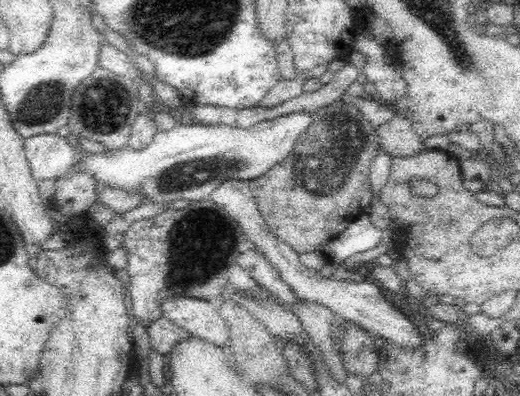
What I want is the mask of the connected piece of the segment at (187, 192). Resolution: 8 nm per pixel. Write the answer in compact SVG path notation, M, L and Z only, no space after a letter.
M311 111L292 112L271 120L264 120L249 126L249 128L233 128L232 126L205 126L204 124L178 124L171 130L158 132L153 140L142 149L109 149L108 153L87 153L83 149L75 150L69 143L67 132L61 133L41 133L26 138L23 143L25 156L29 161L29 166L33 178L40 182L59 180L69 172L71 168L76 168L76 172L90 172L101 186L112 186L112 188L122 188L127 192L142 192L144 196L143 204L155 202L155 204L171 204L173 200L190 200L191 203L207 200L211 191L214 191L224 180L239 179L249 182L265 174L272 166L278 162L288 160L291 150L299 136L309 128L313 122Z

